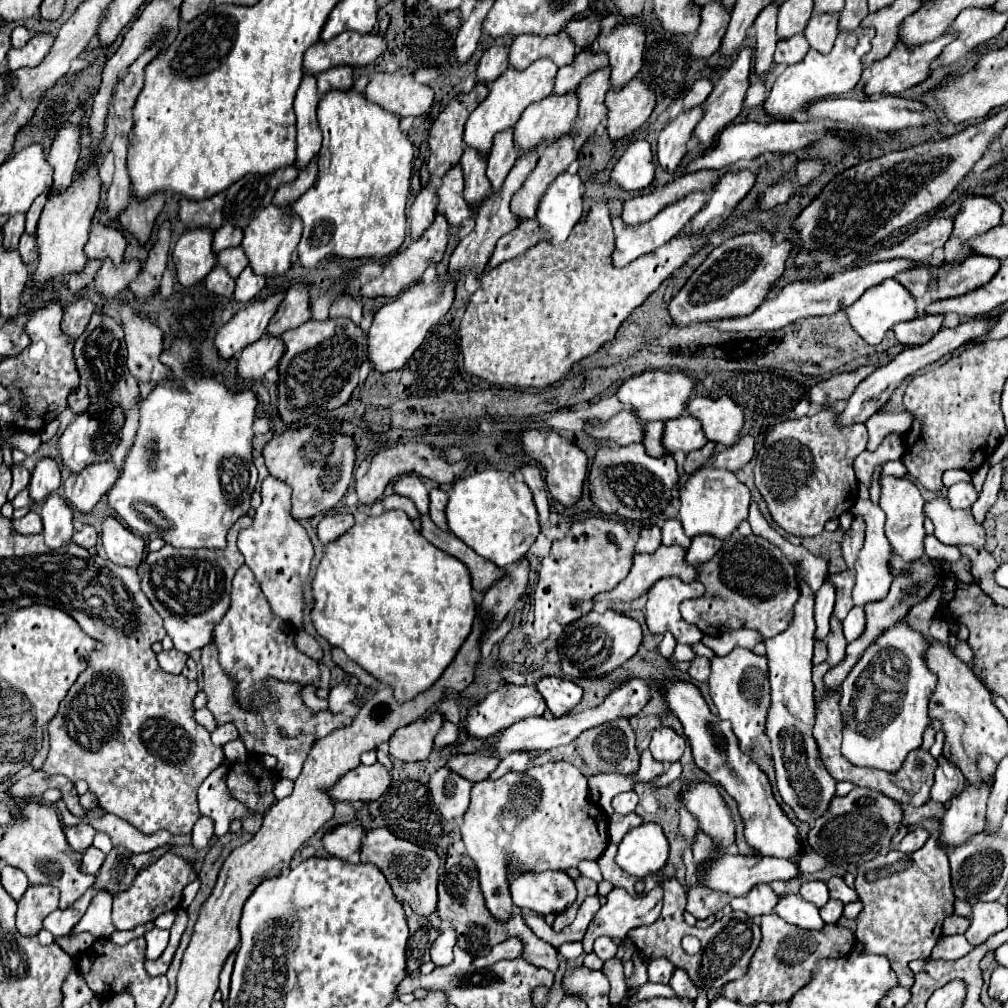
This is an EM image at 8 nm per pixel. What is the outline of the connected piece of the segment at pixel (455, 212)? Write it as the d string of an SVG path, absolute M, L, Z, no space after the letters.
M459 165L453 167L443 177L443 185L439 187L437 195L439 195L437 211L447 217L449 225L459 225L463 219L471 217L469 205L463 199L463 171Z

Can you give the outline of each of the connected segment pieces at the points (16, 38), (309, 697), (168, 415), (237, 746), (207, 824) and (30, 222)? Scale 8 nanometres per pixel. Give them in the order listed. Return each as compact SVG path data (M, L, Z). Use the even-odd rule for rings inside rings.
M15 27L13 29L13 35L11 35L11 43L13 43L13 47L23 47L29 39L31 39L33 35L31 35L31 31L27 29L27 27Z
M309 683L309 685L303 689L302 699L304 700L304 704L307 705L313 712L328 709L327 699L320 699L317 697L313 684Z
M179 337L171 349L165 351L165 355L161 355L161 361L173 369L173 379L155 385L155 389L151 391L151 395L147 399L141 401L141 419L139 419L139 429L137 429L137 439L133 443L133 449L129 451L125 465L123 465L123 473L117 479L117 483L109 489L109 505L117 511L117 515L131 527L131 531L139 533L139 535L159 535L167 545L171 547L185 547L185 549L209 549L209 551L217 551L217 549L225 549L227 545L227 533L229 529L243 517L247 515L249 507L251 507L251 495L255 491L255 483L257 483L257 469L253 465L253 447L251 447L251 439L253 439L253 419L255 419L255 407L257 407L257 397L253 391L229 391L221 381L211 379L211 377L185 377L187 373L187 363L195 357L195 351L191 349L191 345L187 343L187 337Z
M235 739L233 743L227 743L227 745L223 747L223 751L225 751L225 757L227 757L229 765L245 763L245 761L249 759L249 751L245 749L245 745L243 745L241 739Z
M201 817L201 819L195 823L191 835L193 835L193 847L195 847L195 851L201 853L201 851L207 847L211 835L213 835L213 821L211 821L209 817Z
M39 195L33 203L33 207L27 211L27 227L25 227L25 233L29 235L35 235L37 231L37 221L41 217L41 211L43 211L43 205L47 203L47 195Z

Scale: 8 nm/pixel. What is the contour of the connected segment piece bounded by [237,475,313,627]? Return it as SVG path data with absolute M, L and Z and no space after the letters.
M267 475L261 485L263 503L255 509L253 525L239 533L239 551L245 557L245 565L253 571L255 579L261 585L271 609L283 621L291 623L293 627L303 625L303 611L305 611L305 597L303 597L303 583L311 573L313 561L313 545L307 531L293 519L291 515L291 487L285 485L281 479Z

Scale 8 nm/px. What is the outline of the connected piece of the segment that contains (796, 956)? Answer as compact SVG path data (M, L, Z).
M769 913L761 917L761 945L755 951L747 975L739 981L731 981L723 987L719 997L743 1003L743 1005L757 1005L757 1003L787 1003L791 995L809 981L813 971L813 963L821 957L843 957L847 955L853 945L855 937L849 929L839 925L827 925L823 931L805 931L801 927L793 927L785 923L777 913Z

